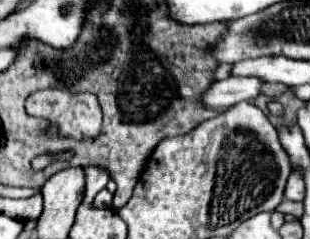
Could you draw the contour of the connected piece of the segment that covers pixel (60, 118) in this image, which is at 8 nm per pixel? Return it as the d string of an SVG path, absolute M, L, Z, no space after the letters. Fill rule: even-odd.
M54 88L38 90L26 98L26 112L34 118L42 118L42 120L50 122L52 126L58 128L58 134L66 136L66 138L86 140L86 138L96 138L100 134L102 110L100 110L98 98L90 92L72 94L72 92L62 92L62 90L54 90Z

